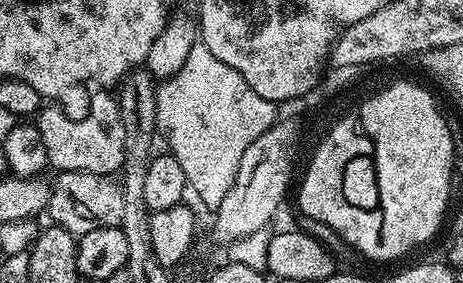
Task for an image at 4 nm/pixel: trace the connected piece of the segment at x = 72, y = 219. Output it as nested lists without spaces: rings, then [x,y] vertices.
[[[60,171],[51,183],[51,196],[47,202],[50,222],[63,227],[75,236],[93,233],[93,229],[118,227],[125,218],[123,188],[110,175],[89,172]]]

